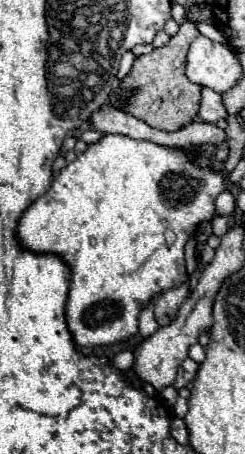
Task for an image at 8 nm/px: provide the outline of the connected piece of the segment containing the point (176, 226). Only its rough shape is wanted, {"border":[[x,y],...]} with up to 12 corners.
{"border":[[104,135],[18,223],[72,269],[78,347],[138,333],[228,187]]}

